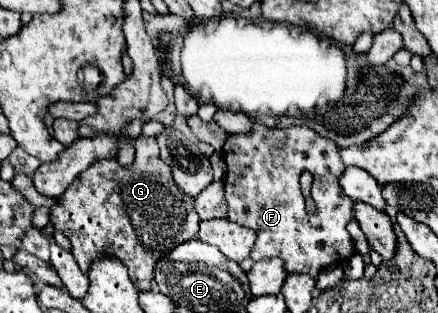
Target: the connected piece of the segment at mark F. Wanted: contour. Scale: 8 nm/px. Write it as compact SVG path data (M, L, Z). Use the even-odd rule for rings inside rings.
M257 123L257 129L249 133L227 137L223 159L227 163L225 199L229 203L229 219L257 233L251 251L253 261L279 257L287 273L297 271L317 277L323 267L345 261L355 253L353 239L349 239L347 231L353 201L337 185L345 165L339 157L339 147L331 139L315 135L309 127L279 129ZM303 171L313 175L311 199L317 205L315 215L307 213L299 187Z

